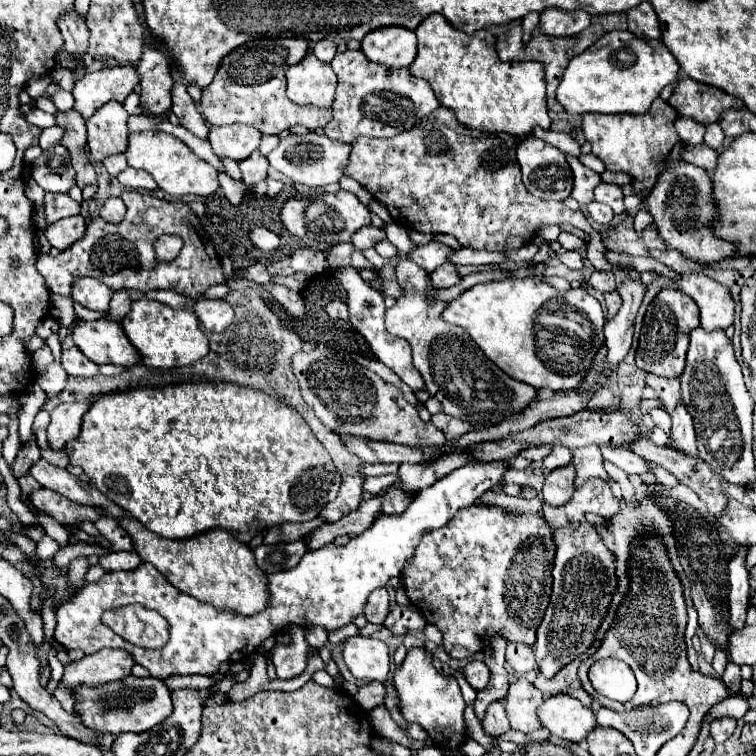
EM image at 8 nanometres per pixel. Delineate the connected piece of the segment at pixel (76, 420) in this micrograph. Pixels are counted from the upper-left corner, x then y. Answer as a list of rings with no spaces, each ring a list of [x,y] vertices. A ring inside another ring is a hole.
[[[95,398],[79,402],[63,402],[51,412],[51,424],[47,426],[47,438],[51,448],[63,448],[71,438],[77,438],[81,432],[83,416],[91,408]]]

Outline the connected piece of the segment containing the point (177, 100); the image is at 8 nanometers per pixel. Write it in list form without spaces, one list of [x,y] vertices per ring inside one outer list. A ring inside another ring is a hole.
[[[177,70],[173,74],[173,78],[175,78],[175,86],[173,86],[173,108],[171,110],[179,118],[181,126],[185,126],[197,138],[207,140],[209,128],[205,126],[205,118],[199,114],[195,102],[187,94],[187,86],[185,86],[185,82],[183,82],[183,78],[181,78],[181,74]]]

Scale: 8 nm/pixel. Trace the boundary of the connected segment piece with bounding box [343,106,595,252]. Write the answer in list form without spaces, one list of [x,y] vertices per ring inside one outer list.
[[[439,106],[409,132],[401,132],[393,138],[361,136],[355,140],[355,144],[351,144],[351,156],[343,174],[355,178],[371,192],[375,200],[385,204],[397,224],[423,234],[451,234],[461,246],[471,246],[475,250],[517,250],[537,234],[541,224],[573,224],[583,232],[593,234],[595,228],[581,210],[569,210],[563,202],[543,202],[523,188],[515,148],[517,140],[513,136],[485,134],[463,128],[453,112]]]

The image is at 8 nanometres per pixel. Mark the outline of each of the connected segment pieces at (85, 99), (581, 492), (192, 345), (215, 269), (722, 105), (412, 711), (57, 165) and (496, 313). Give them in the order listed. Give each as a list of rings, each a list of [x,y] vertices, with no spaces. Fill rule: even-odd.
[[[113,66],[103,68],[99,72],[89,72],[83,80],[77,80],[73,88],[73,108],[83,118],[89,118],[97,108],[101,108],[109,100],[123,102],[137,84],[139,74],[135,66]]]
[[[587,480],[561,508],[543,506],[543,516],[555,528],[557,546],[551,602],[541,626],[537,628],[537,642],[533,646],[539,672],[545,678],[553,678],[561,668],[591,648],[593,636],[607,616],[607,608],[619,584],[615,574],[615,556],[603,544],[595,524],[585,518],[587,512],[597,512],[601,516],[613,516],[619,512],[619,500],[613,496],[605,480]]]
[[[139,298],[133,302],[131,312],[121,320],[121,326],[131,344],[141,352],[145,366],[153,368],[193,366],[209,352],[209,338],[203,334],[195,312],[187,308],[175,310],[163,302]]]
[[[123,192],[121,198],[127,206],[127,214],[125,214],[123,222],[109,224],[103,218],[95,218],[87,226],[83,238],[79,238],[71,248],[63,250],[59,256],[49,256],[49,254],[39,256],[37,270],[45,278],[49,292],[61,294],[61,296],[71,296],[71,288],[73,288],[75,280],[91,276],[91,278],[97,278],[99,282],[103,282],[105,286],[109,286],[113,292],[115,290],[141,290],[141,292],[173,290],[177,294],[183,294],[183,296],[195,300],[195,298],[203,296],[209,286],[227,282],[227,278],[221,270],[221,258],[217,256],[213,242],[209,240],[207,232],[203,230],[201,220],[191,212],[187,202],[165,202],[165,200],[157,200],[151,194],[139,194],[139,192]],[[161,234],[179,234],[185,242],[179,256],[173,262],[155,262],[153,244]]]
[[[691,78],[677,82],[669,104],[677,110],[679,116],[693,118],[701,124],[711,124],[719,120],[719,114],[727,108],[743,108],[743,102],[715,86],[701,84]]]
[[[411,648],[401,664],[397,668],[395,686],[401,700],[401,712],[405,720],[417,722],[425,728],[425,732],[433,738],[433,744],[439,750],[455,750],[465,740],[465,722],[463,722],[463,710],[465,700],[461,696],[459,684],[453,676],[441,676],[431,660],[431,654],[425,648]]]
[[[55,144],[45,150],[35,162],[31,176],[45,192],[67,194],[75,186],[75,170],[65,146]]]
[[[507,278],[477,284],[451,300],[443,318],[465,328],[485,356],[489,356],[489,360],[505,374],[537,390],[575,390],[585,380],[597,348],[605,346],[605,314],[598,300],[587,292],[585,282],[579,288],[565,292],[549,282],[535,282],[531,278]],[[535,330],[539,330],[539,354],[535,346]]]

